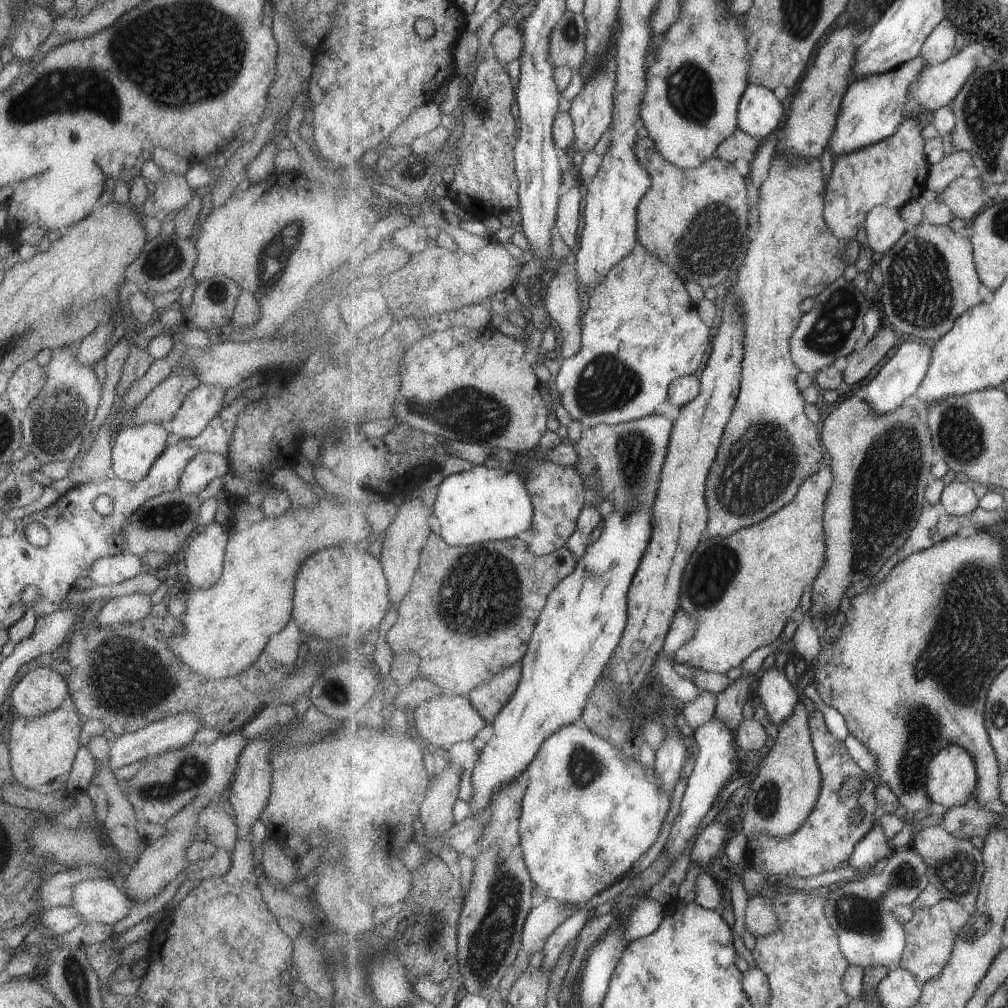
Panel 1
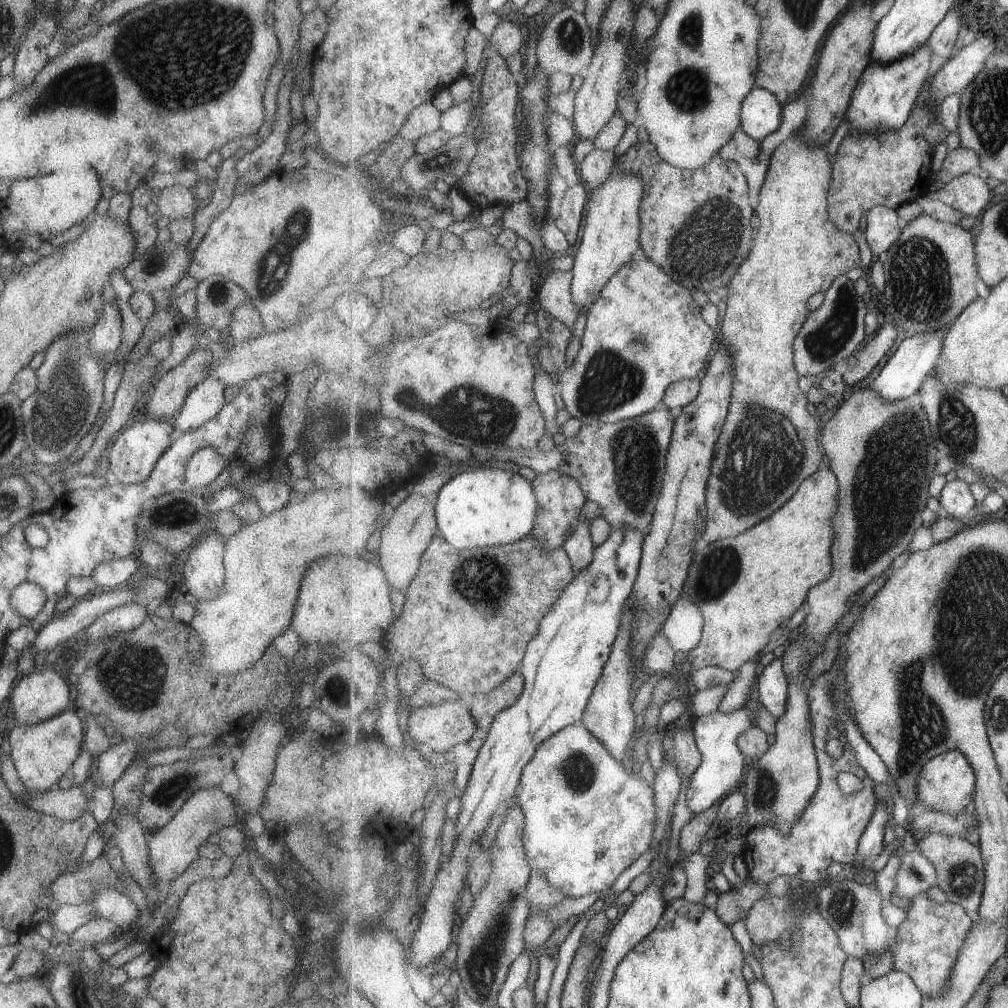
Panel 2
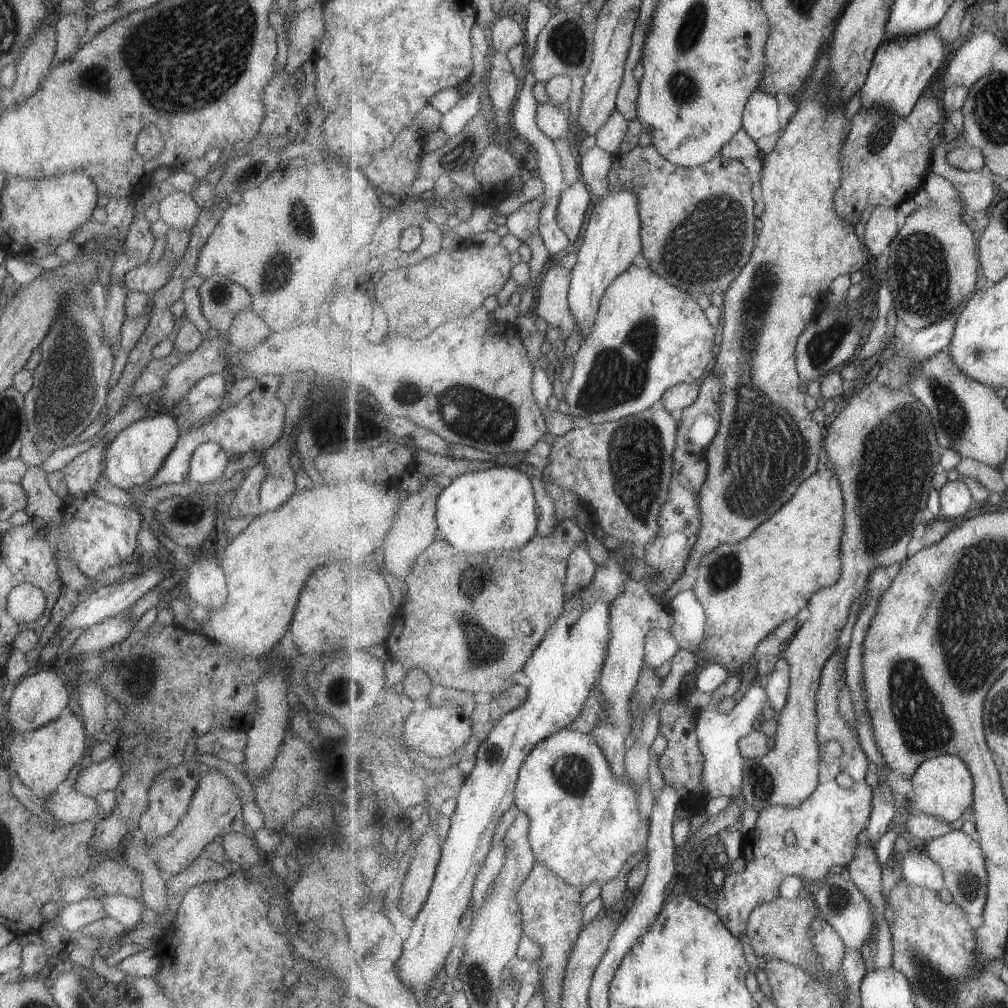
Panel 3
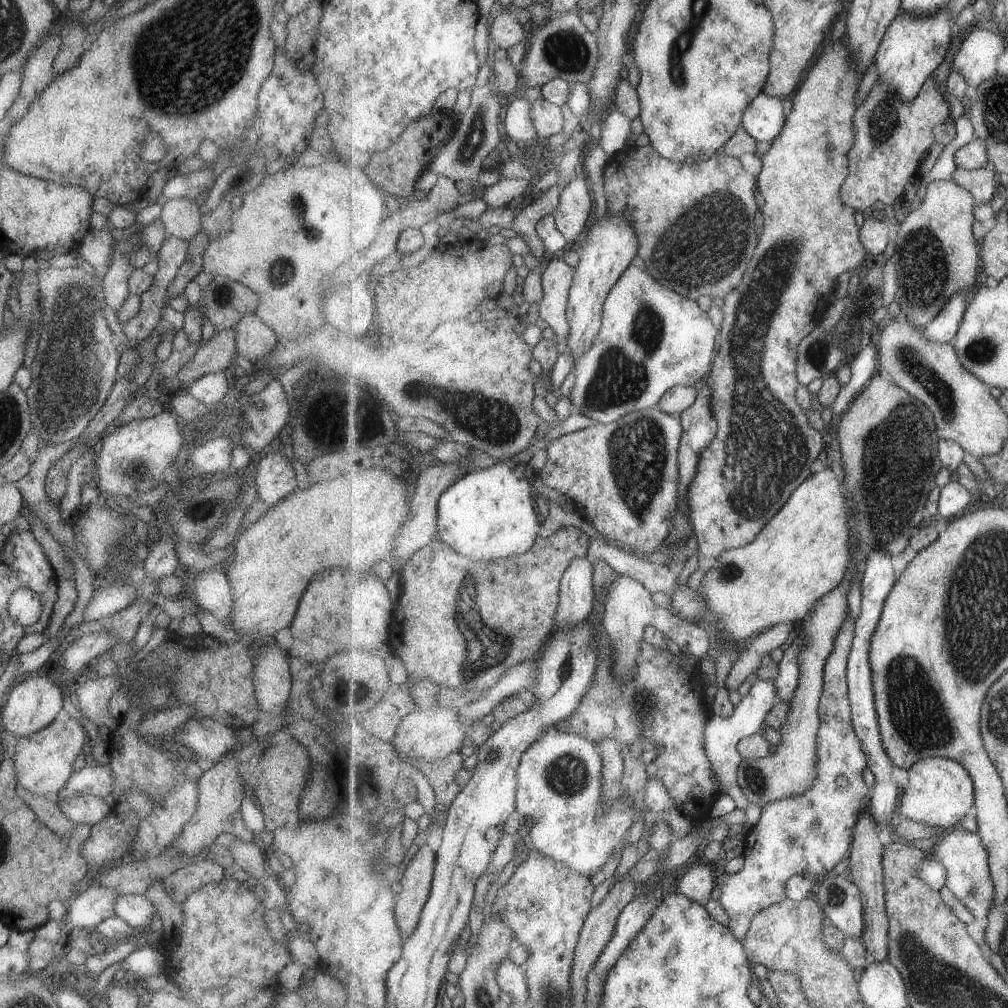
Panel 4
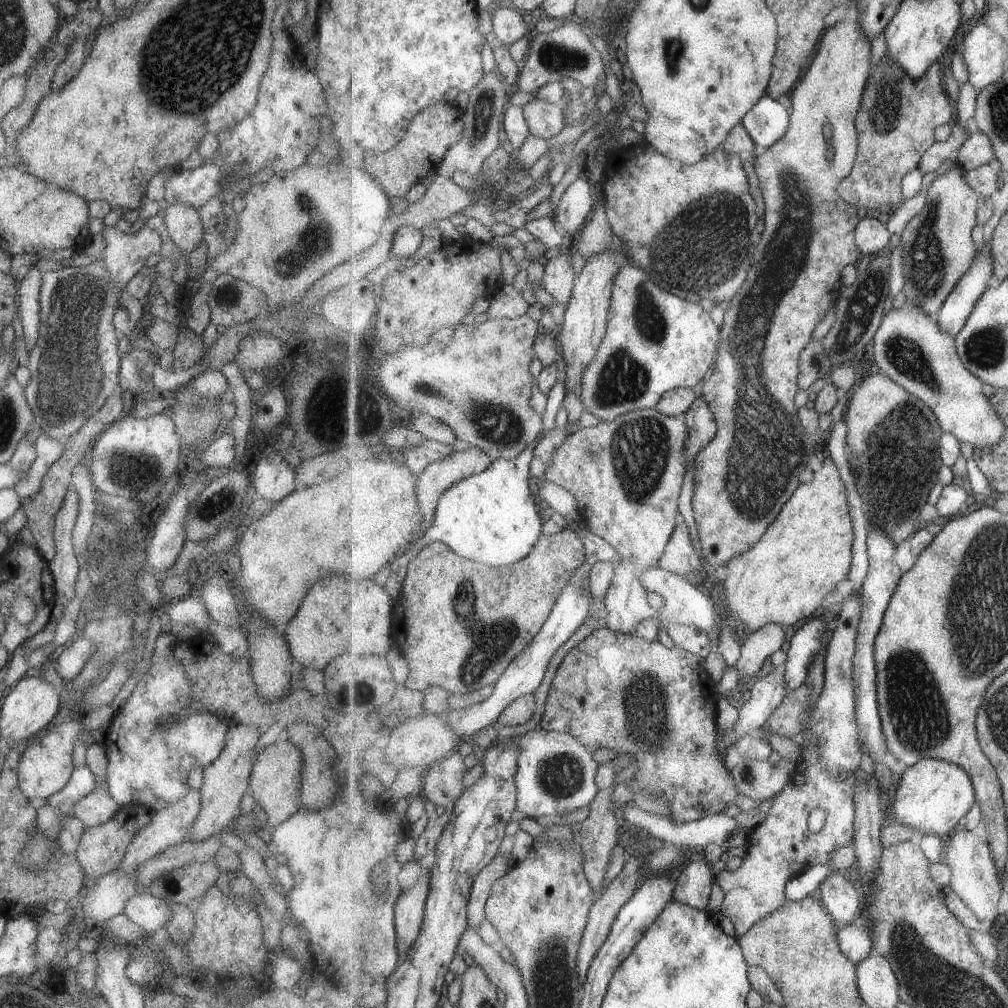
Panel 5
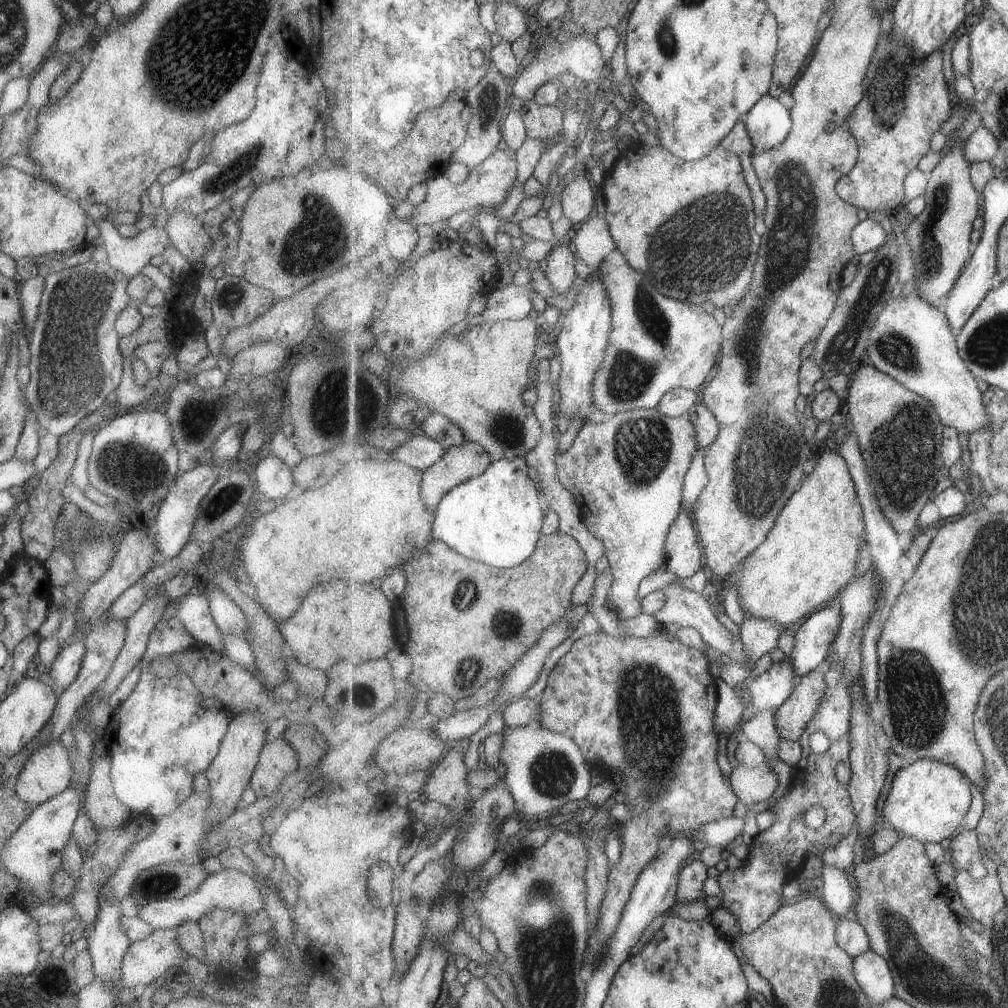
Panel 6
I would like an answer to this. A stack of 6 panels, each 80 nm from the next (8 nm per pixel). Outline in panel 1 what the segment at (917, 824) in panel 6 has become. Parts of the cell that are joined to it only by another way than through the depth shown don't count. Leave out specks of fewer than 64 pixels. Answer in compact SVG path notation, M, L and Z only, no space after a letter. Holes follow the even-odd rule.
M961 745L943 747L928 766L927 790L931 800L952 809L967 804L977 792L973 755Z

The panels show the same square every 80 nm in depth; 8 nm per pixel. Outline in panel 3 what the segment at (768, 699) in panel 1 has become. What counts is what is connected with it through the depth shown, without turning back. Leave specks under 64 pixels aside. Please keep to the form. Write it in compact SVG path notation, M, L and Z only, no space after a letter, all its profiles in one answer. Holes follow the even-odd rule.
M778 656L778 661L771 673L760 677L760 680L763 681L766 686L769 703L777 712L783 710L788 703L791 677L789 661L781 658L781 656Z

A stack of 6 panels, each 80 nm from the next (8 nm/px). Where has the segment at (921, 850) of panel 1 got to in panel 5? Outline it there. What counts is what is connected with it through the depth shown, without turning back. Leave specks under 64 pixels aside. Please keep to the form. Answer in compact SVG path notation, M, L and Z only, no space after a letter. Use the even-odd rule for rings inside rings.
M955 831L948 844L946 854L942 855L952 868L950 887L963 899L966 906L977 916L978 920L995 922L1000 916L1001 880L997 874L998 866L991 858L991 848L981 831Z

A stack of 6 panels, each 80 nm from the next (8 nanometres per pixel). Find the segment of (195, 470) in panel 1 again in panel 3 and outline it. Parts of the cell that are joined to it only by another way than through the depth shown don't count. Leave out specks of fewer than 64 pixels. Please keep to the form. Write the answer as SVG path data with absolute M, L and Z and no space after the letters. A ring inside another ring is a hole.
M216 442L198 444L189 459L188 483L198 485L220 481L228 456Z

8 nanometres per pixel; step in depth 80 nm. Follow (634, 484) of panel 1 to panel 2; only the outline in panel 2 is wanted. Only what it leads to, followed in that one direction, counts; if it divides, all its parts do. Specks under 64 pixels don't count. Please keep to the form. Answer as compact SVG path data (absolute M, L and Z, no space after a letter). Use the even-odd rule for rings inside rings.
M654 408L641 416L632 419L624 418L622 421L583 424L577 435L566 439L560 446L565 460L557 470L579 481L585 496L602 509L601 516L611 528L630 529L635 527L648 535L652 532L654 514L664 487L675 425L676 418L673 418L669 408Z

